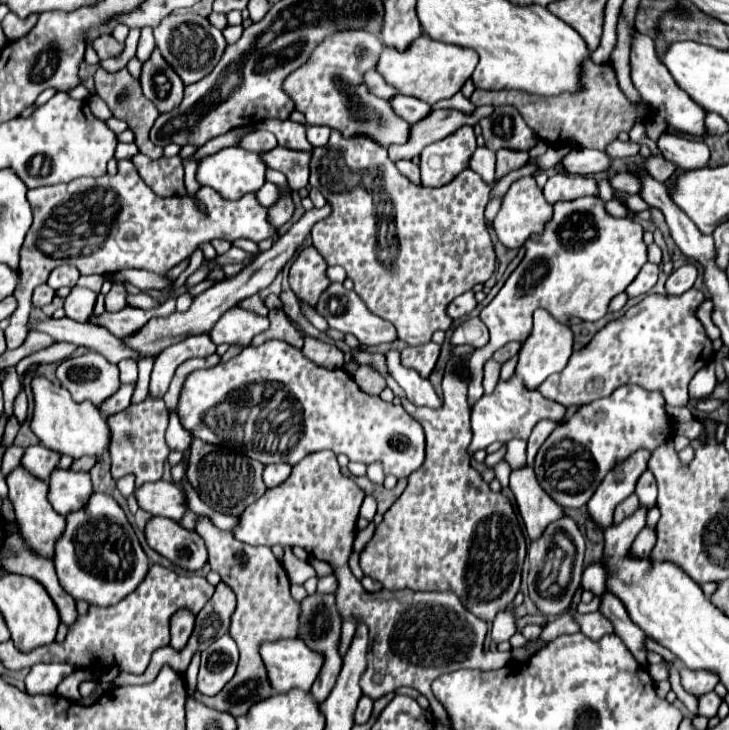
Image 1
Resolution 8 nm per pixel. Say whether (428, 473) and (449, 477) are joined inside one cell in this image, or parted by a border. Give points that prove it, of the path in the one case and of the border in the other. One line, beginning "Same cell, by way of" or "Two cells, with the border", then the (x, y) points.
Same cell, by way of (437, 477)

